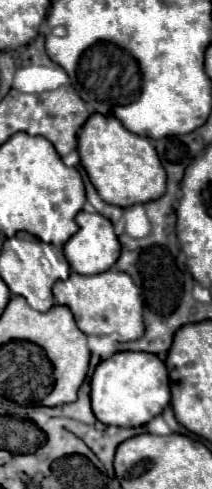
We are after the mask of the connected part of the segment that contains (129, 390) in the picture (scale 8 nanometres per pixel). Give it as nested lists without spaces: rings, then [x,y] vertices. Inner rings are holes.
[[[117,352],[103,360],[91,378],[91,408],[97,420],[113,426],[143,426],[169,404],[169,376],[165,364],[149,352]]]

